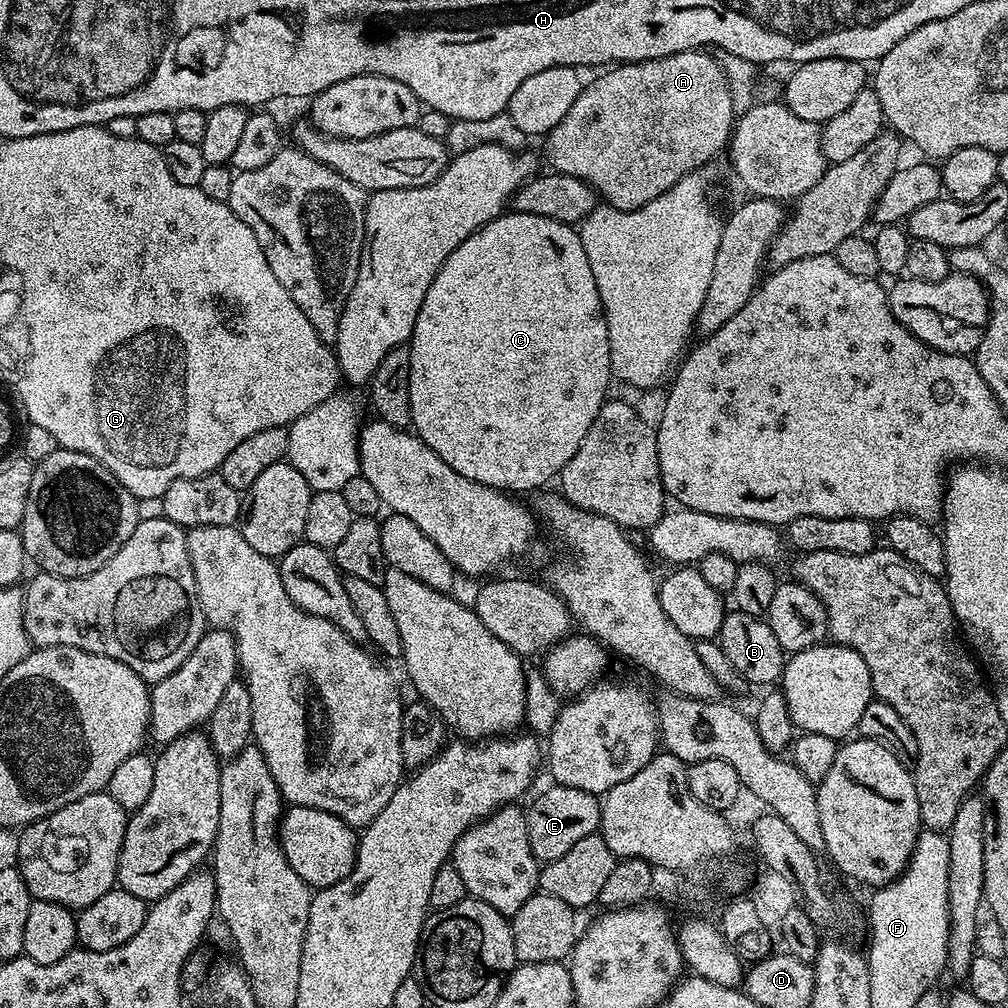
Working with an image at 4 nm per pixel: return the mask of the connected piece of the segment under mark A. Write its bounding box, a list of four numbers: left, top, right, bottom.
[543,50,738,212]

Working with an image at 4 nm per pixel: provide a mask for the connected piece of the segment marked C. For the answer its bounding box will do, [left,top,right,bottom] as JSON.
[410,211,613,494]

